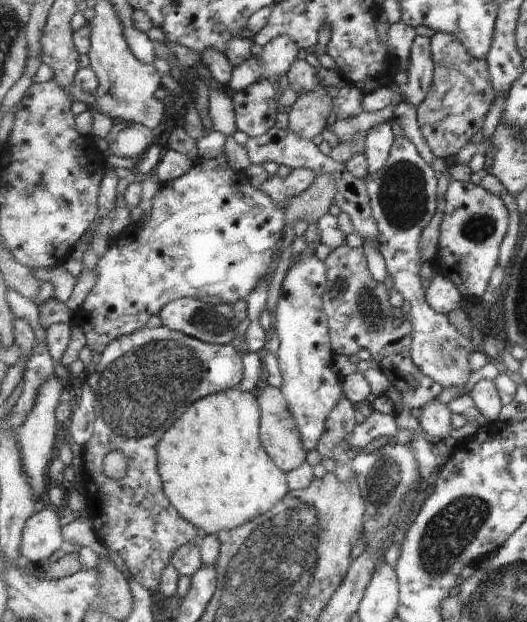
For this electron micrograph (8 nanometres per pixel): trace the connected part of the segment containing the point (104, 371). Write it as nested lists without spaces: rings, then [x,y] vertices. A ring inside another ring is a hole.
[[[163,325],[152,329],[145,327],[108,343],[105,351],[98,355],[99,362],[94,373],[86,376],[86,382],[97,393],[94,435],[84,446],[85,467],[82,483],[89,501],[87,511],[97,539],[105,547],[116,552],[124,561],[130,575],[149,591],[157,592],[160,589],[165,567],[172,564],[175,553],[183,545],[200,542],[196,525],[188,519],[183,519],[165,496],[158,457],[161,439],[193,403],[221,390],[237,388],[245,377],[243,357],[247,353],[249,351],[242,352],[229,344],[208,344]],[[115,449],[122,450],[129,456],[127,475],[117,481],[107,477],[103,471],[105,457]]]

